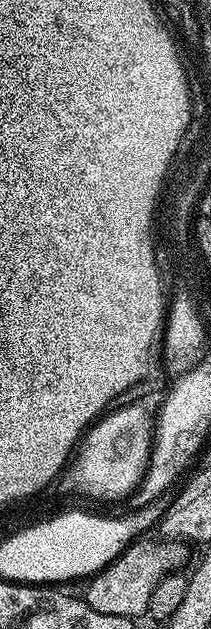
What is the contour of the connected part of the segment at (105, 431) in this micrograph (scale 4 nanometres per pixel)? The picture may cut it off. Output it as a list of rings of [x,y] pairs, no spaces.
[[[119,407],[109,410],[84,432],[71,460],[70,470],[67,472],[68,479],[72,482],[71,490],[85,500],[127,500],[144,479],[148,458],[152,456],[153,416],[148,416],[144,407]]]

